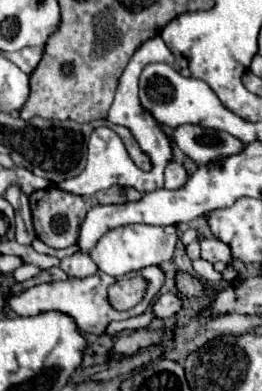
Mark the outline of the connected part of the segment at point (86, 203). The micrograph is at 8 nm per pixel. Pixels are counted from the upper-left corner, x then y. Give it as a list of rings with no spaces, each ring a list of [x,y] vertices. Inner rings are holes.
[[[120,185],[100,191],[100,193],[94,193],[94,195],[74,195],[74,193],[62,191],[58,187],[48,187],[48,189],[42,189],[42,191],[36,191],[30,195],[34,231],[36,231],[38,239],[44,241],[48,247],[66,249],[76,243],[78,233],[80,233],[80,225],[92,207],[96,207],[96,205],[122,205],[122,203],[140,201],[140,199],[142,199],[142,195],[138,191],[128,189],[128,187],[120,187]]]

